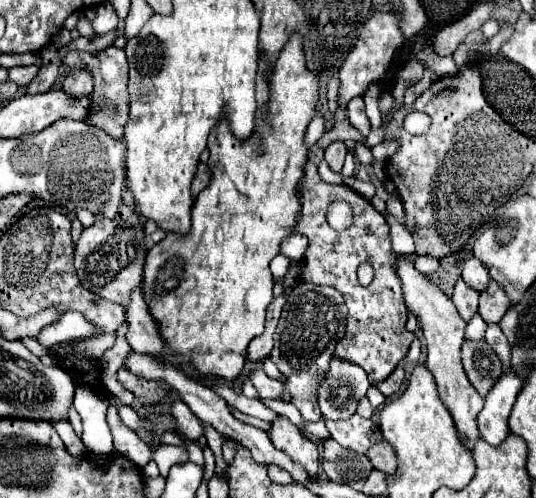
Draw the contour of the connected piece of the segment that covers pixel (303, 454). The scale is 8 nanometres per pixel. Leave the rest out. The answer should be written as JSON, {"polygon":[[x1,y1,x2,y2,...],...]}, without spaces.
{"polygon":[[279,417,271,425,269,437,277,449,281,449,283,453,289,453,289,457,293,457,293,461,297,461,301,467,305,467,309,477,317,477,317,471,319,471,317,443,303,439,299,429,287,417]]}

